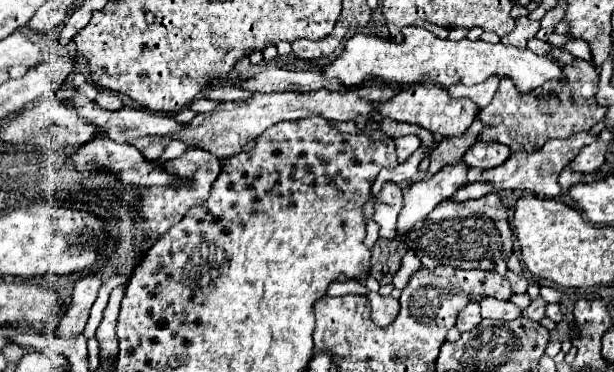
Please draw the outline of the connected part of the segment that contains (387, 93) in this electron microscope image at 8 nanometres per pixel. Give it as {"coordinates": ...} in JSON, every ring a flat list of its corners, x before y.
{"coordinates":[[365,85,359,89,351,91,327,91,327,89,317,89,309,93,255,93,249,99,243,101,233,101,233,103,221,103,209,113,195,115,193,121,189,121,181,131,173,135,173,139,179,139,187,145,205,149,213,153,217,159,227,159,235,153,241,153,243,147,257,139,267,127,279,123,279,121,291,121,291,119,303,119,309,115,319,115,327,121,351,121,355,117,365,117,367,121,381,121,381,115,373,107,375,103,389,101,399,89,397,87,387,87,387,85]]}

